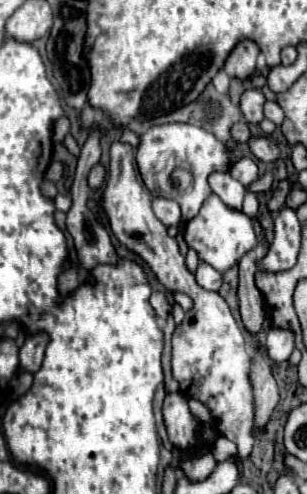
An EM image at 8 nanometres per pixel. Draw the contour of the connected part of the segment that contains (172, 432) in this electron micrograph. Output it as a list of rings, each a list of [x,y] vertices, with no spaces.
[[[178,392],[166,394],[162,414],[164,414],[164,424],[168,430],[170,442],[180,450],[190,448],[196,442],[198,422],[188,410],[188,400]]]

